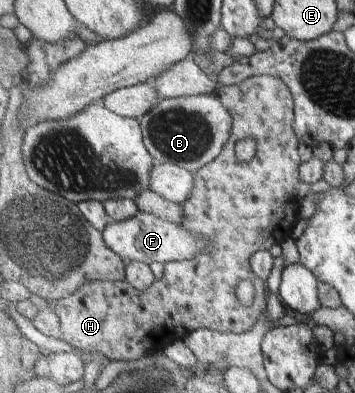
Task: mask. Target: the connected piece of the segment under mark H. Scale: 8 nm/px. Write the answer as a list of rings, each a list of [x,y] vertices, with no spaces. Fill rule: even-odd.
[[[258,75],[244,82],[238,83],[237,85],[222,85],[219,84],[217,89],[217,94],[221,98],[222,102],[226,104],[227,108],[230,110],[231,115],[234,116],[234,128],[230,140],[227,142],[226,148],[223,150],[222,154],[208,166],[205,166],[201,171],[198,171],[194,175],[196,176],[196,188],[194,191],[194,196],[191,196],[189,201],[186,201],[182,206],[184,209],[183,222],[181,225],[190,232],[197,233],[210,242],[210,246],[206,249],[205,253],[200,253],[196,255],[193,259],[185,261],[174,261],[169,262],[164,266],[164,276],[145,291],[136,290],[127,280],[122,282],[110,282],[110,281],[94,281],[84,285],[79,291],[71,295],[70,298],[60,299],[59,302],[49,302],[51,305],[52,312],[59,316],[60,322],[62,323],[62,340],[67,342],[74,348],[79,349],[82,352],[92,353],[97,352],[104,355],[110,360],[138,360],[141,357],[145,357],[148,354],[154,354],[156,352],[163,351],[163,348],[178,339],[185,339],[189,334],[197,331],[198,329],[212,329],[225,333],[245,333],[251,331],[251,328],[257,324],[261,312],[266,310],[268,306],[269,297],[267,297],[267,286],[262,279],[259,279],[252,270],[250,266],[250,259],[254,257],[256,253],[260,251],[269,251],[275,245],[282,245],[290,237],[294,227],[297,222],[297,214],[299,214],[299,200],[298,187],[305,183],[301,179],[301,154],[299,154],[299,138],[294,130],[294,121],[296,116],[296,103],[294,100],[294,95],[290,90],[290,87],[278,77],[273,77],[272,75]],[[244,138],[253,138],[256,142],[256,155],[252,158],[250,162],[241,162],[237,158],[237,142],[243,140]],[[243,280],[249,280],[255,287],[255,294],[253,303],[251,306],[245,306],[241,304],[239,296],[237,296],[237,286],[243,282]]]

